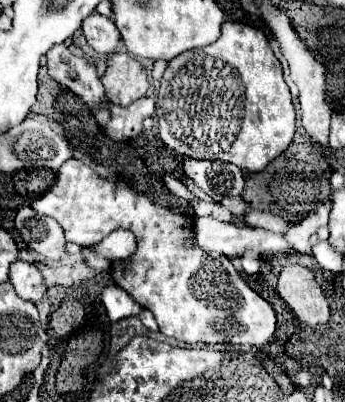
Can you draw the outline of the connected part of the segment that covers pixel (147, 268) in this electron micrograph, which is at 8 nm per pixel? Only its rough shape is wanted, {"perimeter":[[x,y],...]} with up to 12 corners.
{"perimeter":[[69,159],[31,207],[65,239],[119,227],[111,277],[181,343],[263,343],[273,307],[193,219]]}

